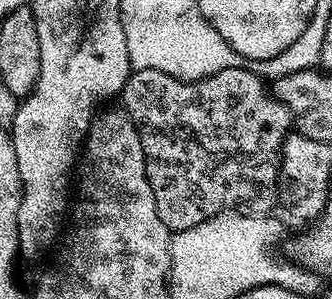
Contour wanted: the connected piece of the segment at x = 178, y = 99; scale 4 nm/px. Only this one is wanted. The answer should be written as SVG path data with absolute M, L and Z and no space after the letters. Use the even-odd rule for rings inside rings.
M245 66L235 68L223 68L223 72L215 72L215 76L207 76L203 80L184 82L175 76L167 76L167 72L155 72L154 70L133 70L129 75L127 84L119 95L120 105L132 116L137 123L137 131L143 144L145 153L145 167L151 188L155 192L155 208L159 208L159 220L167 224L171 232L195 228L195 224L203 224L220 214L251 214L265 216L269 210L279 202L277 178L281 174L281 149L285 143L285 137L294 129L293 113L290 112L277 97L272 89L257 74L252 74Z

